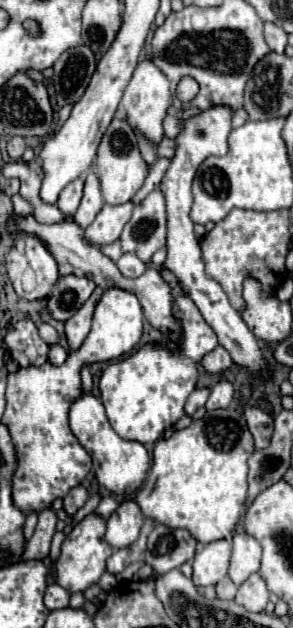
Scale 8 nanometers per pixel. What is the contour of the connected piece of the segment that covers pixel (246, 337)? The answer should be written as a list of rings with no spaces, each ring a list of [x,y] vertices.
[[[212,106],[208,110],[202,110],[196,116],[190,116],[188,120],[182,120],[184,130],[180,130],[180,134],[174,138],[176,150],[174,150],[172,162],[170,162],[164,178],[162,178],[162,184],[160,184],[160,190],[166,196],[166,212],[168,212],[168,236],[166,236],[164,268],[170,270],[172,274],[176,274],[180,284],[184,284],[184,288],[190,292],[190,298],[198,306],[200,314],[204,314],[204,320],[208,322],[208,326],[212,326],[212,330],[216,330],[220,346],[224,346],[230,352],[234,364],[240,366],[242,370],[246,370],[248,378],[252,378],[256,382],[266,382],[274,376],[274,370],[272,370],[270,362],[264,358],[260,344],[258,344],[256,336],[252,334],[252,330],[248,330],[246,322],[230,306],[220,284],[210,280],[204,274],[204,264],[202,264],[202,258],[200,258],[200,244],[198,244],[198,238],[194,236],[194,224],[188,216],[190,206],[192,206],[190,186],[192,186],[194,174],[206,158],[224,156],[228,152],[228,134],[232,130],[232,126],[230,126],[232,116],[234,116],[234,110],[230,106]]]

